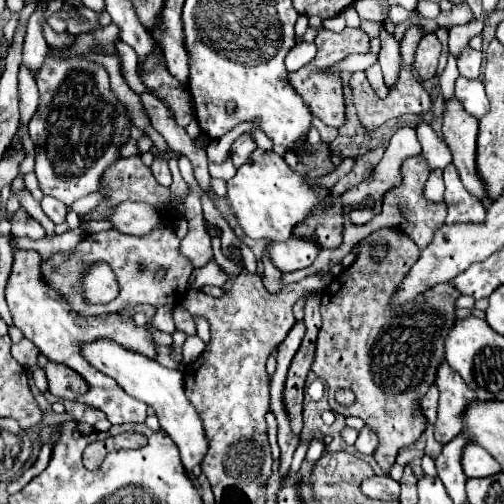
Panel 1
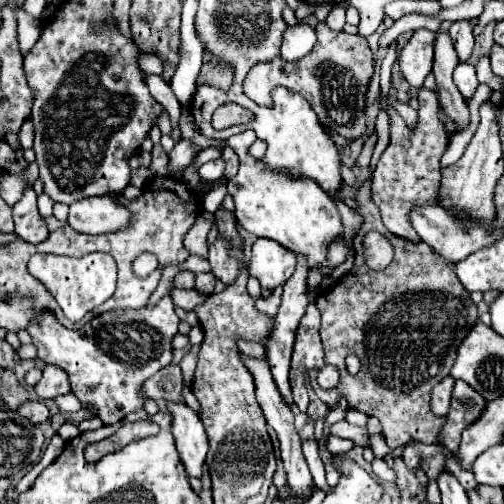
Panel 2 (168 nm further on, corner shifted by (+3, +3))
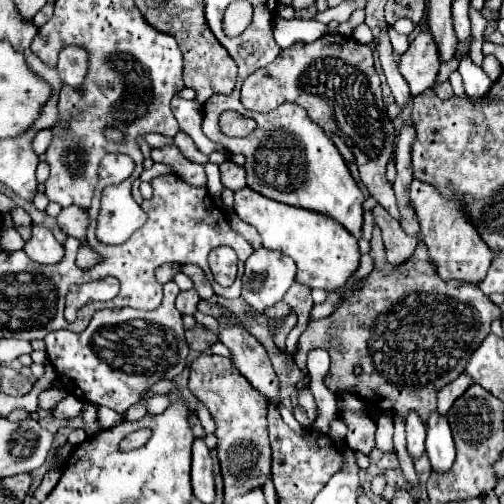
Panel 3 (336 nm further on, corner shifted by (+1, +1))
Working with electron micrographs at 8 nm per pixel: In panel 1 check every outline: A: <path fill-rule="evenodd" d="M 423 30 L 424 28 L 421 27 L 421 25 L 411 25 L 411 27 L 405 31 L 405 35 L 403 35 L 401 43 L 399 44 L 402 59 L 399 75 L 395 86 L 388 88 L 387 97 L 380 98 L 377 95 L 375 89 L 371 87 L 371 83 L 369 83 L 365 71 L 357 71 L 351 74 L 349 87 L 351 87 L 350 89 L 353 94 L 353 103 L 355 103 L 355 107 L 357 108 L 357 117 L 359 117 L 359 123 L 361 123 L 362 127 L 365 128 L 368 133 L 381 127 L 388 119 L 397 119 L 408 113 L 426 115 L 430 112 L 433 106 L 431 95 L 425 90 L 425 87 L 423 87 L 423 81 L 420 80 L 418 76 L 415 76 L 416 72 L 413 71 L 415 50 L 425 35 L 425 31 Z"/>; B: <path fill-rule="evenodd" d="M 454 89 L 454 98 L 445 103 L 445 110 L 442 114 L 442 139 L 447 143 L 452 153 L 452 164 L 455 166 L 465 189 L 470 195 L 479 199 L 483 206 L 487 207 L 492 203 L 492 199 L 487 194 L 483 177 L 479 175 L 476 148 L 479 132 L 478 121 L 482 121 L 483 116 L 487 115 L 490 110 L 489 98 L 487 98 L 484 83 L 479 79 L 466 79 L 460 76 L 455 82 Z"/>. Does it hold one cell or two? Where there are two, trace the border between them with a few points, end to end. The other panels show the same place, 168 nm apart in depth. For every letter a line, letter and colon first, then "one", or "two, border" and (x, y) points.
A: one
B: two, border (454, 98), (462, 104), (477, 122)

